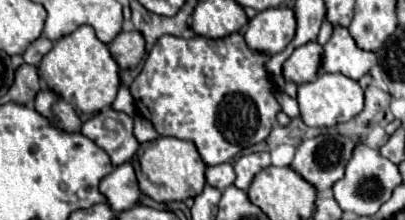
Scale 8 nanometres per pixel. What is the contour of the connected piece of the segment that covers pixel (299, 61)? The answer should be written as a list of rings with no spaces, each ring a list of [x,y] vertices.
[[[309,41],[301,47],[297,47],[291,57],[283,63],[283,75],[287,81],[293,81],[297,85],[315,81],[319,65],[323,57],[323,47],[317,41]]]

